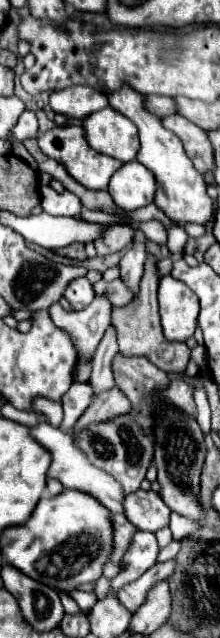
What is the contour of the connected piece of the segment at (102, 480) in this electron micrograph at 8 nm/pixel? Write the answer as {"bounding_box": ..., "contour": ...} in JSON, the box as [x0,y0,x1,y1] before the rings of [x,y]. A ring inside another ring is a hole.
{"bounding_box":[30,423,124,513],"contour":[[[38,423],[34,427],[30,427],[30,433],[32,437],[44,447],[50,451],[52,455],[52,463],[50,463],[50,469],[48,469],[48,477],[52,479],[58,479],[64,489],[76,489],[76,491],[82,491],[82,493],[88,493],[92,497],[98,495],[98,499],[102,501],[102,505],[106,509],[110,509],[112,513],[124,513],[122,509],[122,487],[118,485],[118,481],[112,477],[112,475],[102,475],[100,469],[96,469],[88,457],[84,457],[84,453],[80,453],[80,449],[76,449],[74,445],[74,439],[68,435],[68,433],[62,433],[58,427],[52,427],[50,423]],[[100,473],[100,475],[96,475]]]}

